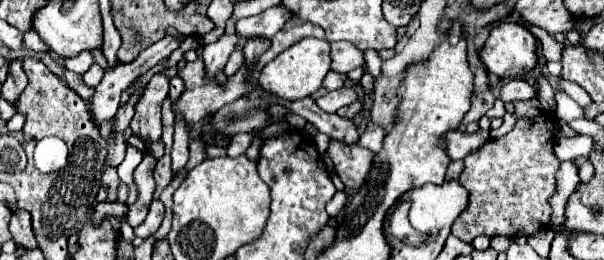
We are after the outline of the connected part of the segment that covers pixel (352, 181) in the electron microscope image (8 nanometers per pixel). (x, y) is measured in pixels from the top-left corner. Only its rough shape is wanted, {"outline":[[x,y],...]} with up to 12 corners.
{"outline":[[331,140],[327,152],[347,188],[359,190],[375,154]]}

